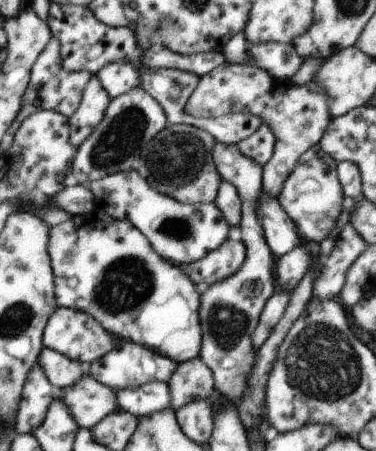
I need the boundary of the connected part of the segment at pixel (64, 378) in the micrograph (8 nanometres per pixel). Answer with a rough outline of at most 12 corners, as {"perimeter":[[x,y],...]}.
{"perimeter":[[42,349],[38,365],[54,389],[82,379],[80,363]]}

